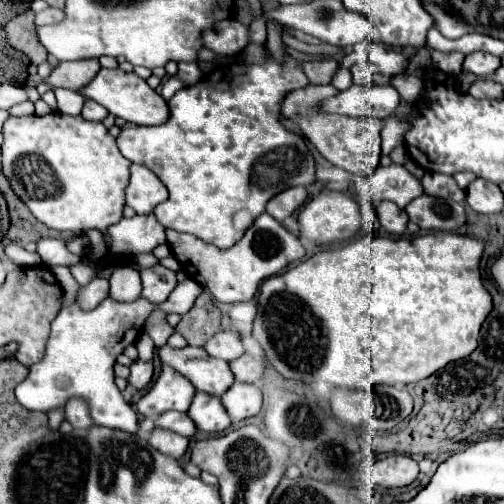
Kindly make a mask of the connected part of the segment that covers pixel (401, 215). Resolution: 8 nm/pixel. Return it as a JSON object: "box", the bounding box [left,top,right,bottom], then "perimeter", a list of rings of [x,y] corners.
{"box":[376,201,408,235],"perimeter":[[[382,201],[378,207],[376,207],[376,213],[378,213],[378,221],[380,225],[392,233],[392,235],[404,235],[406,231],[406,223],[408,223],[408,215],[404,209],[400,209],[396,203],[392,201]]]}

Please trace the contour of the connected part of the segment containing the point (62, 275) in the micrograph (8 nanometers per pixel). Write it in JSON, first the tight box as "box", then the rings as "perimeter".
{"box":[51,266,80,305],"perimeter":[[[54,266],[51,267],[51,271],[64,290],[62,305],[71,305],[76,299],[76,295],[80,286],[73,278],[70,268],[66,266]]]}

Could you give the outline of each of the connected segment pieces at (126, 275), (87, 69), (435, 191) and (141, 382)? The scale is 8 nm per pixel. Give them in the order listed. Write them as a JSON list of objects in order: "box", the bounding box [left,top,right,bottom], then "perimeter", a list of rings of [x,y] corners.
[{"box":[110,267,142,303],"perimeter":[[[130,267],[116,269],[110,277],[110,297],[114,301],[130,303],[136,301],[142,293],[142,283],[140,283],[140,273]]]},{"box":[44,59,100,91],"perimeter":[[[84,59],[84,61],[60,61],[56,69],[50,73],[44,83],[52,87],[66,87],[72,91],[80,91],[84,85],[88,85],[96,73],[100,71],[98,59]]]},{"box":[422,173,466,201],"perimeter":[[[424,173],[422,177],[424,189],[428,195],[438,195],[438,197],[446,197],[446,199],[454,199],[454,201],[464,201],[466,193],[462,189],[458,189],[456,181],[450,175],[442,175],[442,173]]]},{"box":[128,361,152,389],"perimeter":[[[134,361],[130,365],[130,375],[128,375],[128,383],[136,389],[144,389],[148,383],[152,381],[152,363],[146,361]]]}]

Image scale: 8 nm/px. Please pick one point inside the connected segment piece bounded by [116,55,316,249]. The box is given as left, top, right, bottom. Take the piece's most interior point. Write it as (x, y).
(222, 154)

